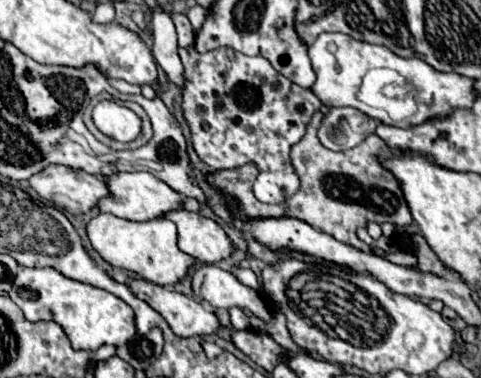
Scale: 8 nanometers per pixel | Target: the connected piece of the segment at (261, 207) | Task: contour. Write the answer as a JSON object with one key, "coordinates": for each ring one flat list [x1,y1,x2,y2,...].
{"coordinates":[[316,112,308,124,306,136,292,146,292,160,294,168,300,176,300,194,290,196,282,204,262,204,256,200,252,192,252,184,258,176,258,168,254,164,244,164,234,170,218,170,208,176,208,182,212,182,228,200,230,212,238,212,246,218,280,218,290,216,304,220,316,230,322,230,336,240,350,244,362,252,370,252,370,246,364,244,356,236,356,228,366,226,368,222,390,222,390,224,402,224,410,226,410,208,406,206,406,200,402,198,402,188,398,190,398,180,390,170,378,162,378,158,392,158,392,150,386,146,384,140,380,140,376,134,370,134,362,144,358,144,352,150,344,152,332,152,324,148,316,136,324,114]]}

